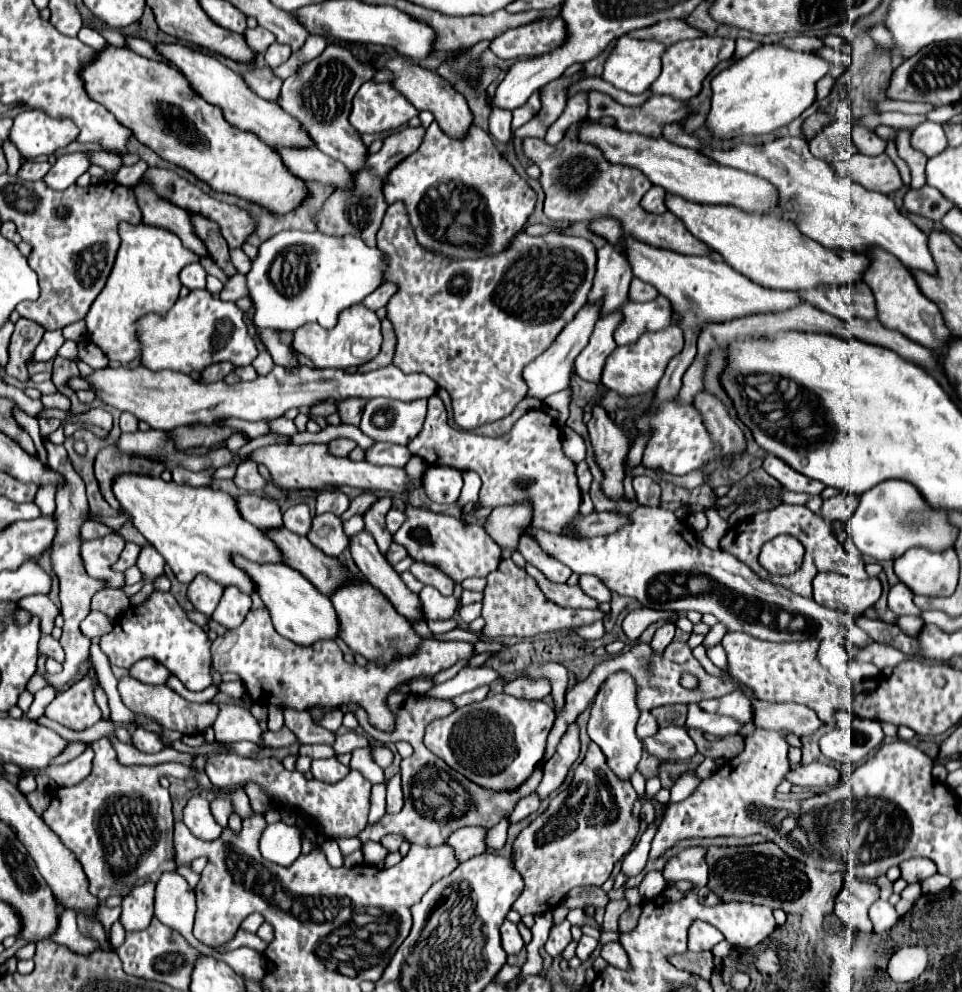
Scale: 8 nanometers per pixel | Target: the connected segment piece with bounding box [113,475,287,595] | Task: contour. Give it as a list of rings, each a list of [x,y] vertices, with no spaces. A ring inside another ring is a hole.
[[[121,475],[113,483],[113,493],[121,509],[131,515],[137,531],[163,555],[181,583],[191,583],[197,573],[203,573],[223,587],[237,585],[247,595],[253,595],[257,587],[233,563],[233,555],[241,555],[253,563],[287,565],[281,549],[269,535],[243,519],[237,499],[229,493],[213,491],[211,487],[177,485],[175,481],[149,475]]]

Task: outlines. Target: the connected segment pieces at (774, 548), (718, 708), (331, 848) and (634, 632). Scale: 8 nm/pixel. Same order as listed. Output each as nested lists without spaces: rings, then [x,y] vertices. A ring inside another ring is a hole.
[[[781,535],[771,539],[763,545],[763,551],[759,555],[759,563],[771,573],[771,575],[791,575],[793,569],[801,567],[803,559],[803,545],[789,535]]]
[[[731,691],[729,695],[701,701],[699,707],[705,709],[707,713],[717,713],[717,715],[739,719],[739,723],[751,723],[753,721],[751,699],[745,697],[741,691]]]
[[[334,839],[326,840],[323,844],[321,844],[321,847],[326,855],[328,863],[331,866],[335,868],[343,866],[344,856],[341,853],[337,842]]]
[[[635,609],[631,611],[625,619],[623,619],[623,631],[629,639],[637,639],[651,623],[659,621],[659,619],[673,619],[677,617],[679,613],[673,613],[673,611],[653,611],[653,609]]]

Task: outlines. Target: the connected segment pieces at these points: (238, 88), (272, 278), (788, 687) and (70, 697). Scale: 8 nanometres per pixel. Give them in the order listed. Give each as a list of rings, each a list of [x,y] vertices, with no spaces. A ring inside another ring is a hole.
[[[159,45],[157,51],[169,59],[191,83],[191,87],[209,103],[219,105],[225,113],[225,119],[243,129],[243,131],[251,131],[255,133],[263,143],[271,145],[271,147],[313,147],[313,139],[309,139],[309,135],[305,135],[305,131],[301,131],[301,123],[297,123],[291,115],[285,115],[285,111],[281,111],[281,107],[277,107],[277,103],[265,101],[259,95],[253,95],[253,91],[249,91],[245,79],[231,71],[229,67],[225,67],[223,63],[219,63],[215,57],[199,53],[199,51],[191,51],[185,45]]]
[[[281,231],[281,233],[277,233],[277,235],[273,235],[271,239],[267,239],[267,241],[263,241],[261,245],[259,245],[259,251],[257,251],[257,257],[255,259],[251,259],[251,269],[249,269],[249,273],[245,275],[247,277],[247,289],[249,289],[249,297],[251,297],[251,301],[253,301],[253,309],[255,309],[255,313],[253,313],[253,323],[255,323],[255,327],[259,327],[259,329],[277,329],[277,331],[295,331],[295,329],[299,329],[301,325],[305,325],[305,323],[319,323],[321,327],[325,327],[325,329],[331,329],[335,323],[337,323],[337,317],[339,317],[339,313],[343,311],[343,309],[347,309],[347,307],[351,307],[351,305],[357,305],[357,303],[361,303],[371,291],[375,291],[385,279],[383,279],[383,255],[381,255],[381,251],[377,249],[377,247],[367,247],[359,237],[353,237],[353,235],[347,235],[347,237],[329,237],[329,235],[323,235],[323,233],[305,233],[305,231]],[[295,253],[301,253],[301,261],[305,261],[305,271],[303,271],[303,267],[295,267],[297,263],[295,263]]]
[[[727,633],[723,647],[729,659],[729,675],[751,687],[757,699],[769,703],[801,703],[821,715],[821,721],[833,723],[833,719],[829,719],[829,687],[835,681],[817,659],[817,639],[807,639],[805,643],[769,643],[745,633]]]
[[[87,679],[59,693],[47,707],[45,717],[73,731],[83,731],[101,719],[101,709],[93,701],[91,683]]]

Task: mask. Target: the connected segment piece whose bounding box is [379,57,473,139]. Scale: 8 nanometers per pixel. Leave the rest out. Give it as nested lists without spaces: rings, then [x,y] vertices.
[[[383,57],[379,61],[381,67],[387,67],[389,71],[393,71],[395,79],[393,79],[393,87],[399,89],[419,111],[427,109],[435,115],[435,121],[441,123],[441,129],[443,133],[447,133],[449,137],[455,137],[455,139],[461,139],[469,133],[469,127],[473,125],[473,113],[465,101],[465,97],[455,91],[451,87],[451,83],[447,83],[445,79],[441,79],[435,71],[427,71],[427,69],[421,69],[417,63],[411,63],[411,61],[403,61],[401,57]]]

